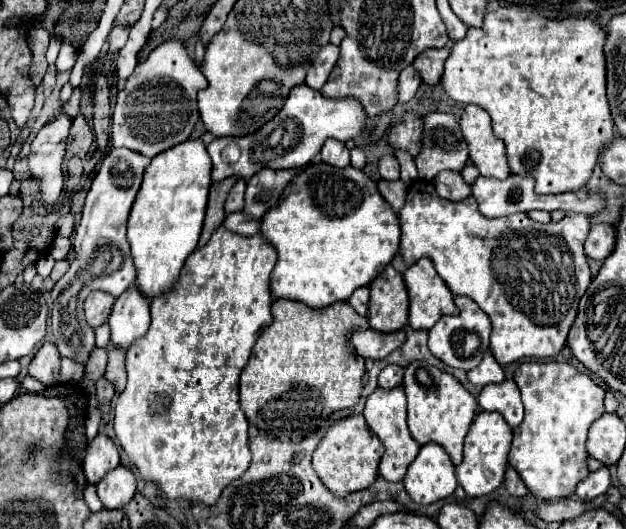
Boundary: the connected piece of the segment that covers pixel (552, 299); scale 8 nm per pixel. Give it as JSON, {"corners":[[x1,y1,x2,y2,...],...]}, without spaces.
{"corners":[[417,180,409,186,405,204,399,210,401,246,399,252,407,266,419,258,431,258,439,276,445,280,455,296,467,296,479,304,491,318,491,352,495,360,505,366,521,358,551,358,565,346,571,324,577,316,577,304,585,294,591,272,587,254,583,250,585,236,591,228,587,214,565,214,559,222,535,222,527,214,513,214,501,218,487,218,477,212,477,200,467,196,465,200,451,202,439,198,433,184]]}

